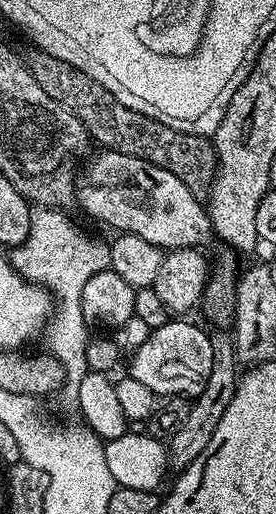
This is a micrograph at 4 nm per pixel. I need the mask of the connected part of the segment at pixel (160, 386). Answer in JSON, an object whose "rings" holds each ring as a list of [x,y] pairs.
{"rings":[[[170,321],[162,327],[152,328],[147,341],[132,352],[128,374],[135,381],[143,381],[147,389],[159,397],[195,397],[203,393],[207,377],[211,377],[211,341],[210,332],[196,327],[189,321]]]}

